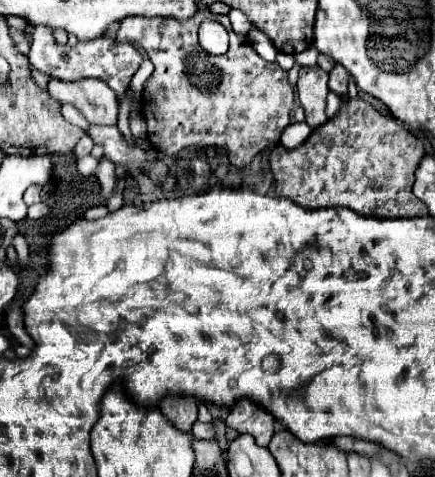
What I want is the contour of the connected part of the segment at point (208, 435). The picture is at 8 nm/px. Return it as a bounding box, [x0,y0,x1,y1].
[192,421,214,439]

